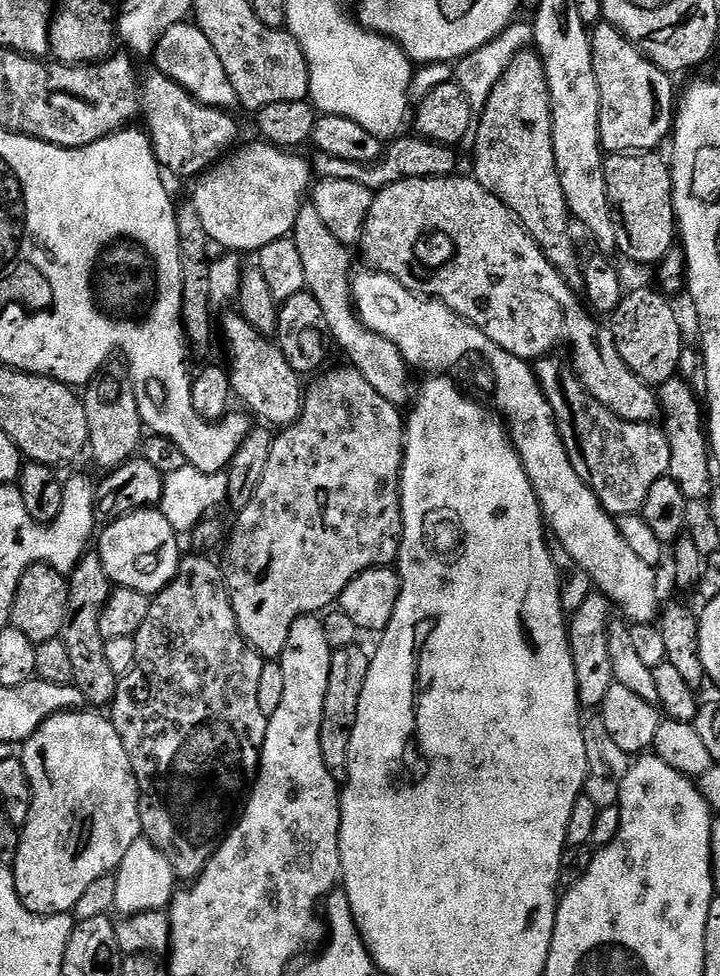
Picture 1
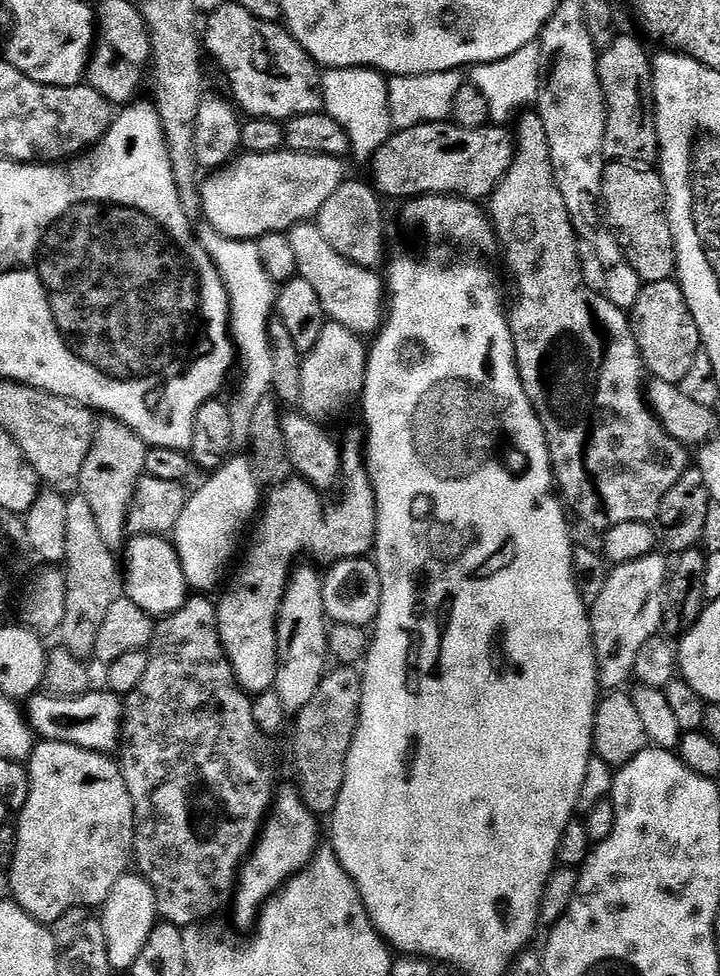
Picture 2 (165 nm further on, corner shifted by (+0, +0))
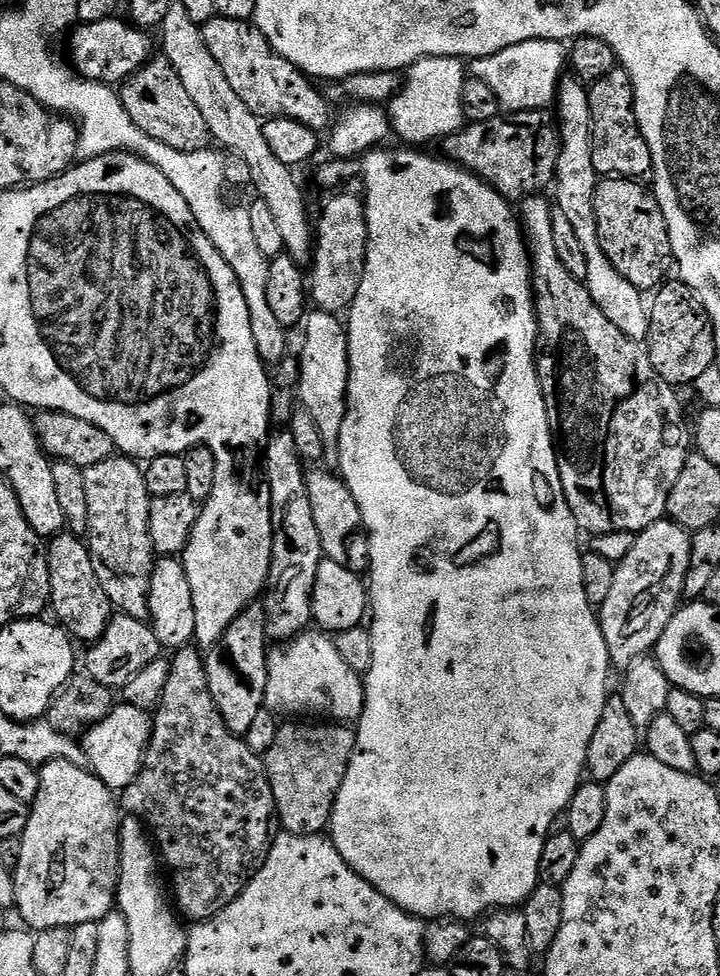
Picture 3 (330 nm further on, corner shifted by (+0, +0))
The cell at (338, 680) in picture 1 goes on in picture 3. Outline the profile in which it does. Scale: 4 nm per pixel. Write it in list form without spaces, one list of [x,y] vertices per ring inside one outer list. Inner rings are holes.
[[[286,722],[280,724],[274,738],[274,746],[263,753],[264,769],[274,790],[276,815],[281,829],[295,836],[319,836],[331,825],[332,807],[338,798],[338,790],[346,778],[350,758],[356,745],[356,728],[344,722]]]

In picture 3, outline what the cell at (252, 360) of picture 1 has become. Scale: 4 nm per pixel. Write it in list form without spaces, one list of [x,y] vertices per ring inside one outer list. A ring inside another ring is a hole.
[[[316,466],[316,468],[307,473],[308,493],[310,494],[310,510],[314,510],[314,526],[318,526],[318,534],[322,542],[322,550],[327,559],[338,562],[342,566],[351,569],[357,574],[364,574],[370,568],[370,546],[368,545],[368,533],[364,527],[364,519],[362,518],[362,510],[358,506],[358,502],[354,498],[354,494],[350,492],[344,485],[343,479],[335,471],[327,472],[326,469],[320,468],[324,466]]]

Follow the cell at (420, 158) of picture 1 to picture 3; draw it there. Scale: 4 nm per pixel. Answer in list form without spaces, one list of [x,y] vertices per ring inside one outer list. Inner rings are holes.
[[[535,108],[533,112],[508,112],[481,124],[468,122],[459,132],[447,137],[442,145],[443,155],[453,164],[458,164],[467,172],[485,180],[505,200],[523,202],[526,197],[535,196],[553,187],[560,157],[560,126],[557,117],[542,108]]]

